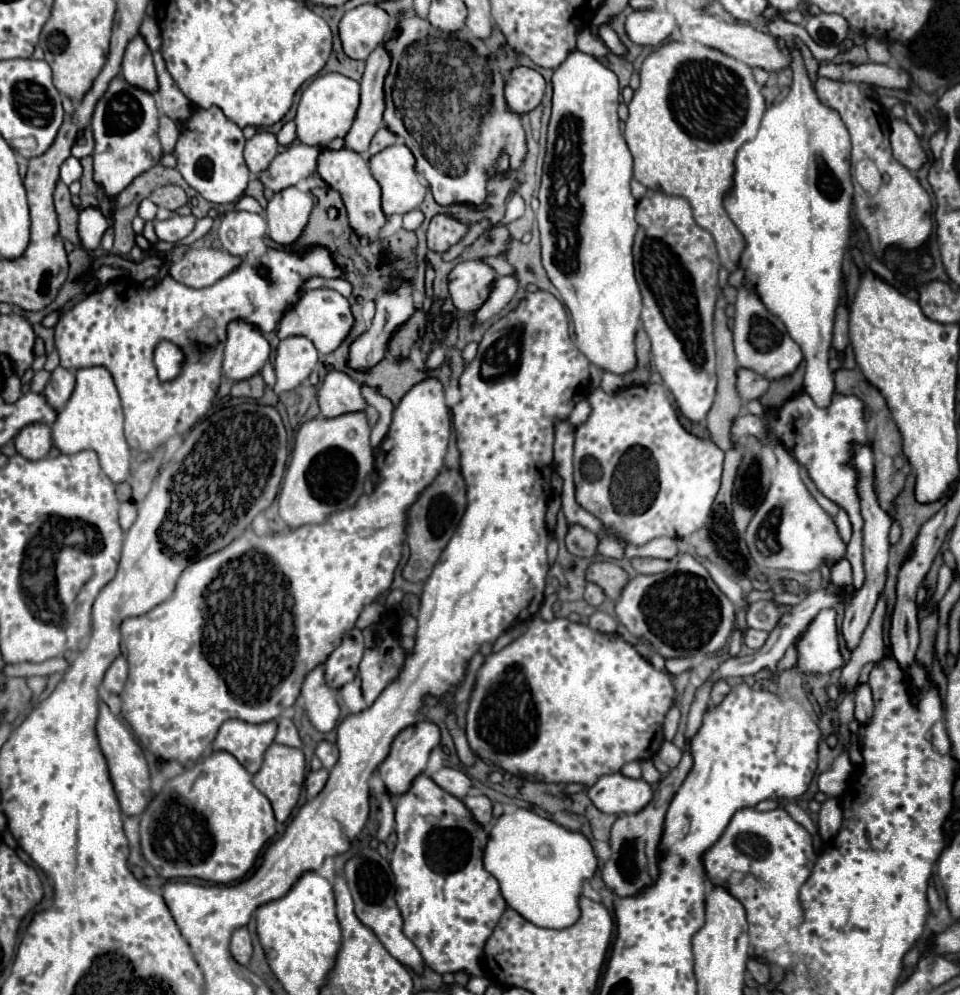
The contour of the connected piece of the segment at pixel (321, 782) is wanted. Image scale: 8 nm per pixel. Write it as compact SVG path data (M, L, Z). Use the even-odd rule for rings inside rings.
M327 769L311 771L311 773L307 775L307 779L305 779L305 789L307 789L307 797L309 797L309 799L311 799L311 797L315 797L315 795L325 787L327 777L329 777Z

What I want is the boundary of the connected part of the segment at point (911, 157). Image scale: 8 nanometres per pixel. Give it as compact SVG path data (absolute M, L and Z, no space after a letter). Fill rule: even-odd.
M891 119L891 147L893 157L911 171L917 171L925 163L919 139L903 119Z

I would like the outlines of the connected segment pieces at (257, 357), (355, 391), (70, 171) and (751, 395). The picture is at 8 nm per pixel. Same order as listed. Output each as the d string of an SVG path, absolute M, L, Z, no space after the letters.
M231 321L227 329L227 349L223 357L223 375L237 383L237 379L249 379L249 375L257 375L263 365L269 361L269 343L261 335L259 329L253 325L247 325L243 321Z
M331 371L319 389L319 407L323 417L333 419L345 413L365 413L369 405L361 395L361 387L353 379L341 371Z
M69 157L69 159L61 165L61 181L63 181L65 185L71 185L73 181L81 179L81 173L83 173L81 163L79 163L79 159L75 159L75 157Z
M737 369L737 393L741 395L743 401L749 399L759 399L769 387L769 381L761 375L757 375L755 371L749 369Z

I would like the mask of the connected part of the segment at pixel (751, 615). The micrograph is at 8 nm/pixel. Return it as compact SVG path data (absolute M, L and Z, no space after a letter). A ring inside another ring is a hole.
M757 601L747 611L747 625L751 629L763 629L773 631L781 619L783 611L775 601Z

